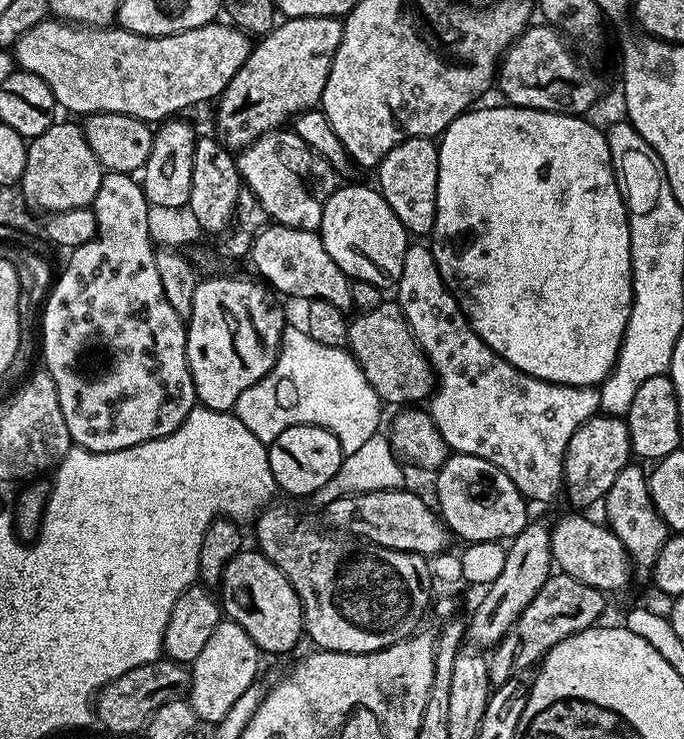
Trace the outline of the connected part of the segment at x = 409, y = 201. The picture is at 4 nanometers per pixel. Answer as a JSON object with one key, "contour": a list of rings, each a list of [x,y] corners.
{"contour":[[[427,136],[410,138],[394,146],[394,150],[390,150],[386,158],[382,158],[382,162],[374,172],[377,180],[375,183],[378,185],[379,192],[386,198],[390,210],[398,214],[398,222],[402,222],[404,229],[416,238],[427,237],[436,221],[439,153],[435,139]]]}

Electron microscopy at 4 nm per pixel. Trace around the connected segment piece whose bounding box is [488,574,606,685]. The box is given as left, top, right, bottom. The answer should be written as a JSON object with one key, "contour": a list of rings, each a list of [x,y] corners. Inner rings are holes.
{"contour":[[[554,574],[534,594],[534,602],[522,610],[522,614],[510,626],[510,630],[491,649],[488,656],[488,669],[493,685],[501,684],[510,679],[515,672],[524,668],[539,665],[545,654],[558,642],[578,634],[582,630],[593,627],[596,620],[604,612],[605,593],[599,592],[586,582],[578,582],[578,578],[570,578],[563,574]]]}

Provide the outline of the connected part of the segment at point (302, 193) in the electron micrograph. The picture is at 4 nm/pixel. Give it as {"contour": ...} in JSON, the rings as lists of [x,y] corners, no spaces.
{"contour":[[[267,132],[259,136],[250,147],[239,149],[236,171],[240,174],[243,187],[249,188],[256,195],[256,200],[271,223],[290,226],[294,230],[319,232],[324,205],[321,197],[316,197],[304,185],[304,176],[300,173],[300,159],[307,152],[306,142],[302,142],[296,132]]]}

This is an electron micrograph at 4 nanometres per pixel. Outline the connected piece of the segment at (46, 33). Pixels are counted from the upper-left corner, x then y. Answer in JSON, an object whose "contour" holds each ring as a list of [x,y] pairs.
{"contour":[[[45,18],[18,38],[14,60],[19,71],[38,74],[50,86],[63,111],[77,112],[80,118],[105,112],[163,122],[203,100],[215,101],[246,62],[249,37],[231,23],[220,23],[169,36],[143,36],[119,26],[77,26]]]}

